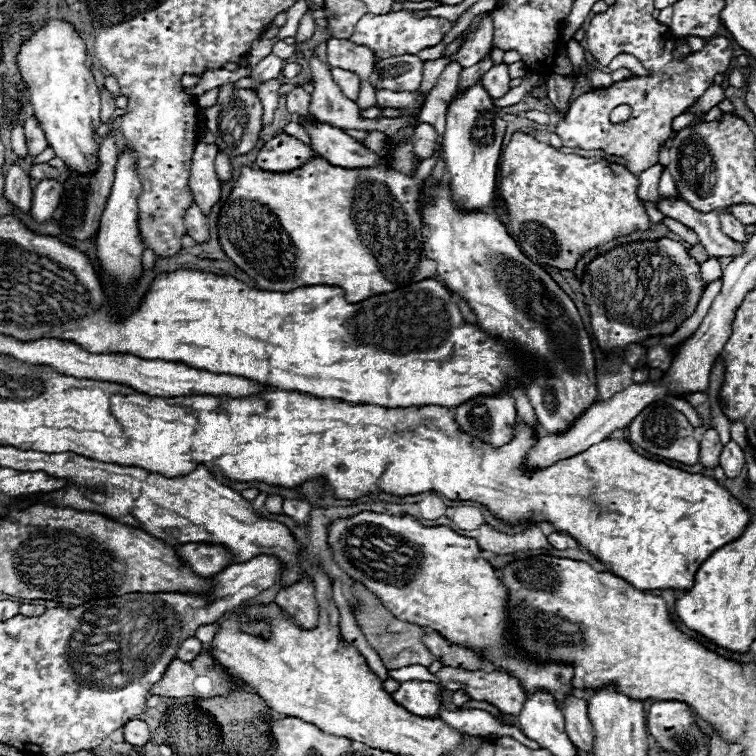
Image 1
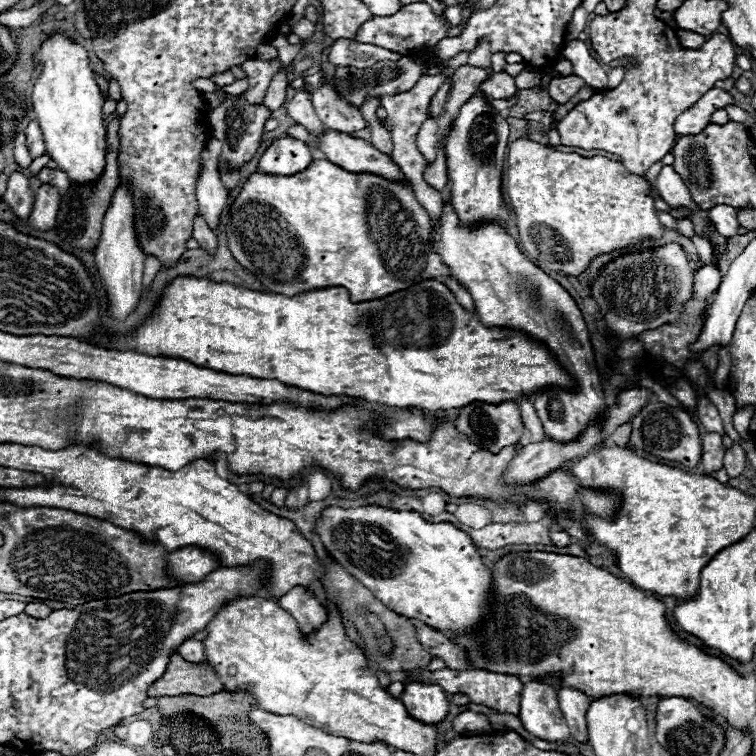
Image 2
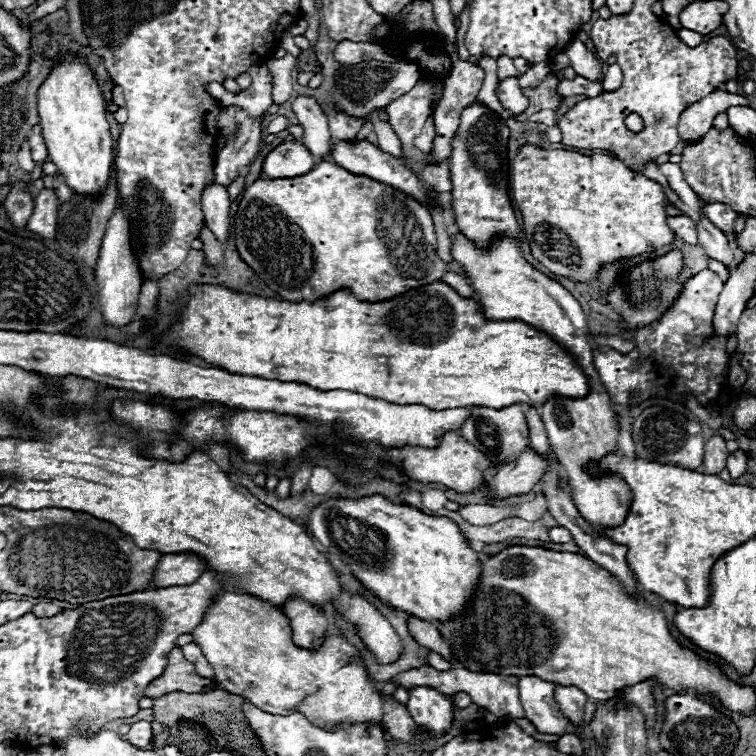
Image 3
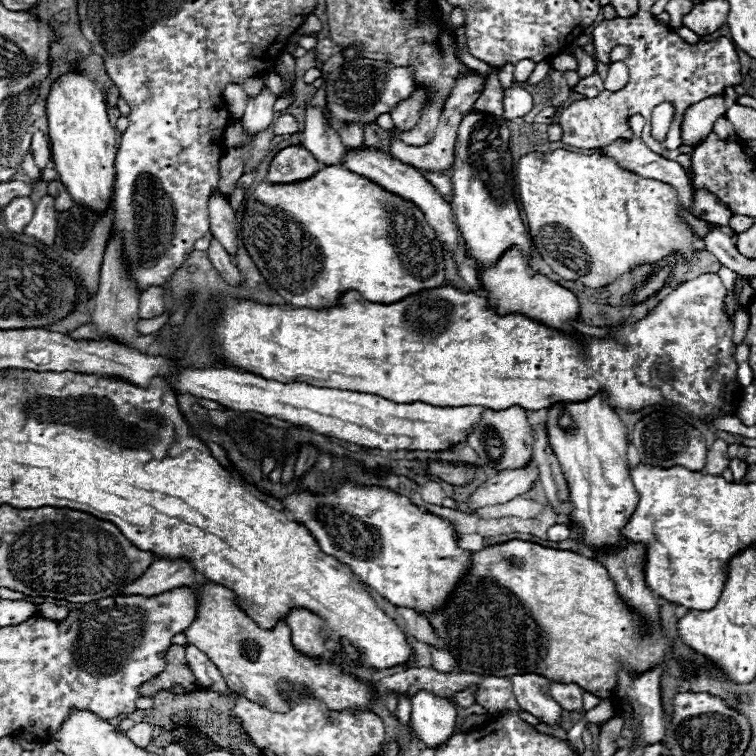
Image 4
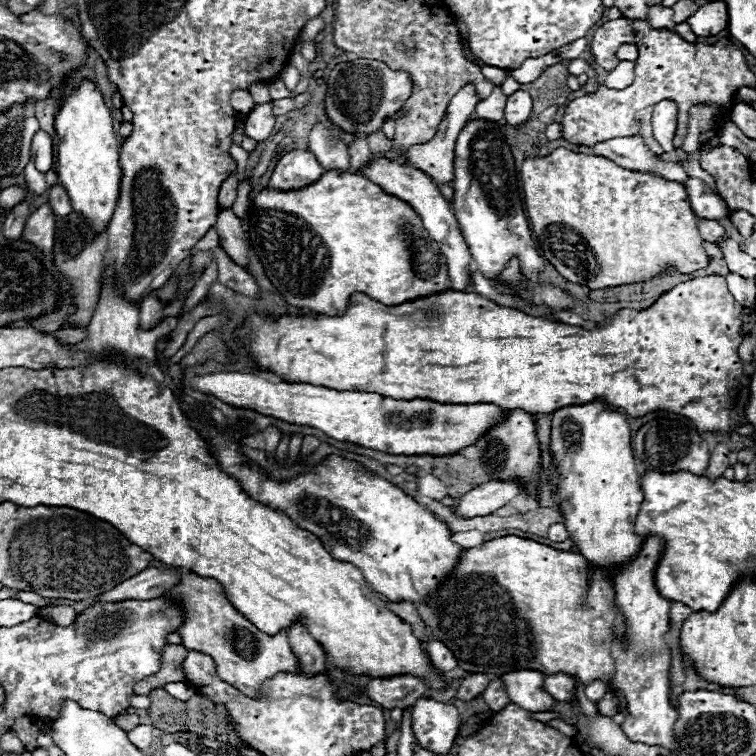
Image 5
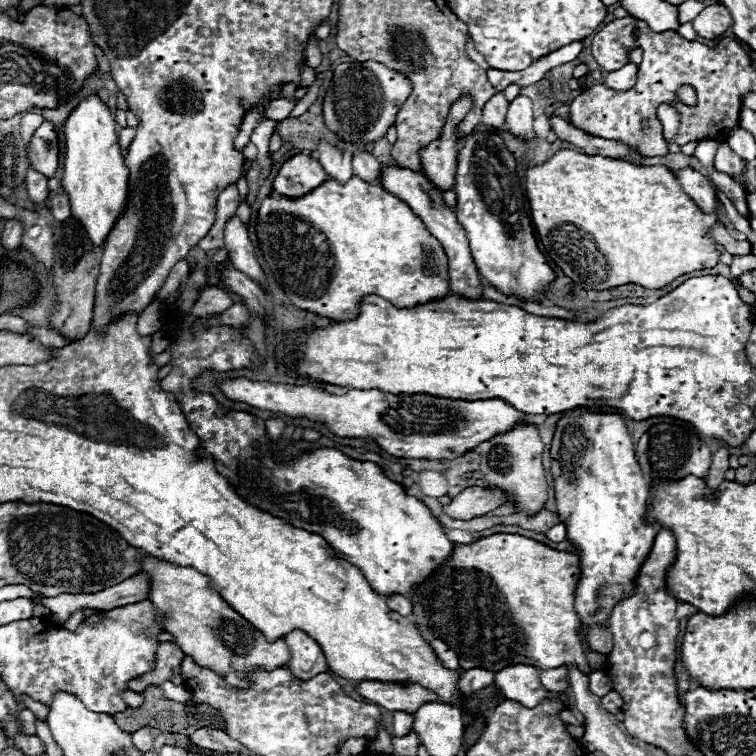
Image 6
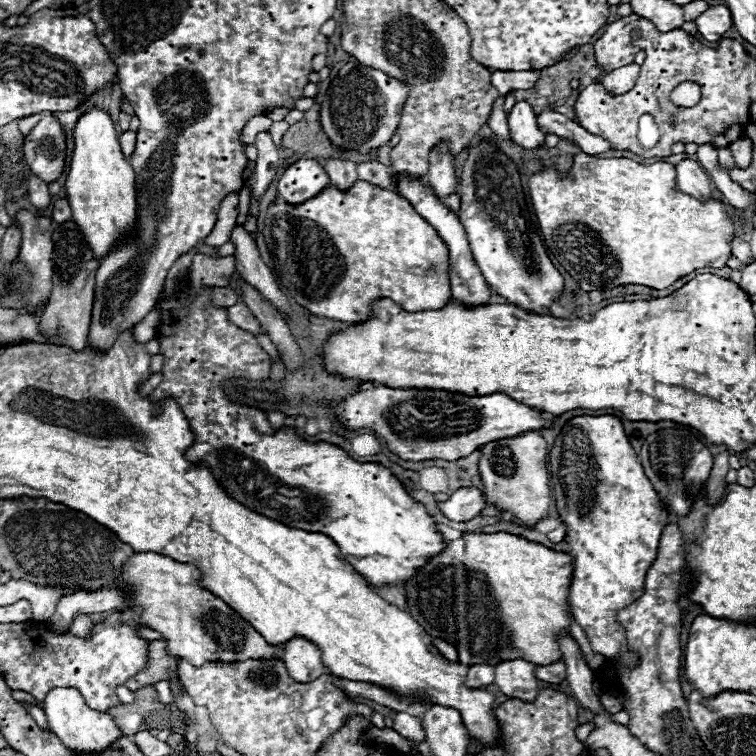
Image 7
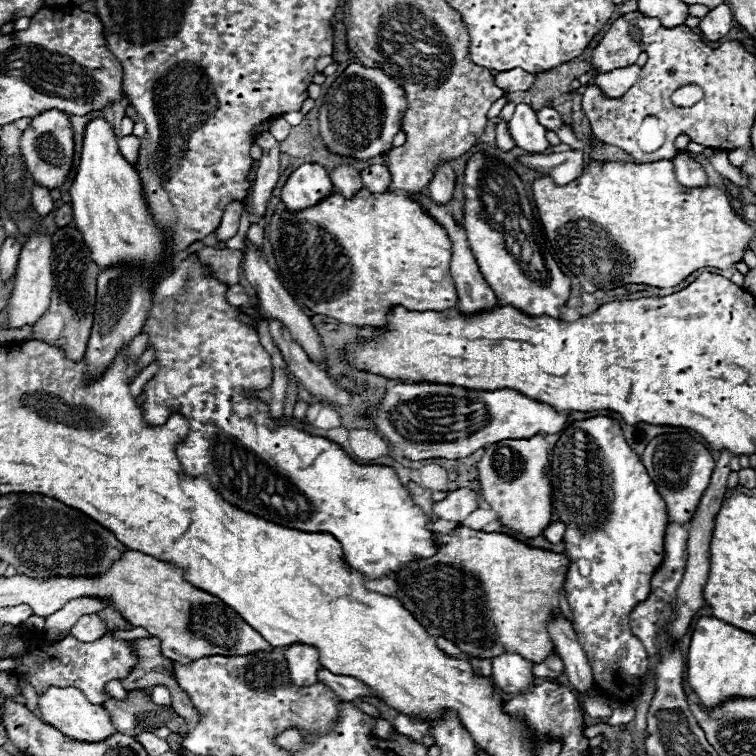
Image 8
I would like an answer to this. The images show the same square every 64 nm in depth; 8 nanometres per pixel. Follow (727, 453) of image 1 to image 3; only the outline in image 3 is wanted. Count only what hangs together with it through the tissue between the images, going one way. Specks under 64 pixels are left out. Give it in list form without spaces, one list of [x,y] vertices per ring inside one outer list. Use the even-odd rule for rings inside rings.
[[[736,450],[736,452],[728,454],[728,458],[726,458],[726,470],[730,472],[732,478],[742,476],[746,472],[746,468],[748,468],[748,458],[746,458],[746,454],[742,450]]]

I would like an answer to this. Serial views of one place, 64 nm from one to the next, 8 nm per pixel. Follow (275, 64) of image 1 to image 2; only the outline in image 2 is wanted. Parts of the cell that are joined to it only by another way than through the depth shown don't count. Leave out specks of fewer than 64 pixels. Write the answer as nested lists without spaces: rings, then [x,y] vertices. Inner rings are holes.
[[[247,60],[241,66],[249,81],[248,89],[241,94],[249,104],[262,104],[266,88],[274,74],[280,70],[280,60]]]

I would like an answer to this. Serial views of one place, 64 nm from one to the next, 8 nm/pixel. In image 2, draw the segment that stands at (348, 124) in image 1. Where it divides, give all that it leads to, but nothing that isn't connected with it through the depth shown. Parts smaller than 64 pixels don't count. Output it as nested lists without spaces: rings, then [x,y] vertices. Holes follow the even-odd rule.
[[[324,84],[322,88],[312,92],[312,106],[316,108],[316,114],[320,116],[322,124],[328,130],[338,130],[352,134],[356,130],[368,128],[370,124],[362,118],[360,110],[352,104],[348,104],[332,84]]]

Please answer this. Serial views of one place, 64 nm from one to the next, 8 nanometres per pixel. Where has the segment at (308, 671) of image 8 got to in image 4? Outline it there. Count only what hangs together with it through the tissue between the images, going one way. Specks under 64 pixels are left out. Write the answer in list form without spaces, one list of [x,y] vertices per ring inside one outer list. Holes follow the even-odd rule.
[[[292,608],[286,616],[286,624],[292,632],[292,646],[308,656],[322,656],[326,642],[322,638],[322,620],[306,608]]]

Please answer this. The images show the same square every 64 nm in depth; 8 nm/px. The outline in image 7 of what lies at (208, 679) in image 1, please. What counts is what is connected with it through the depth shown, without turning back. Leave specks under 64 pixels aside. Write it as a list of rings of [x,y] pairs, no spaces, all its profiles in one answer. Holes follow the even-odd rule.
[[[154,640],[150,642],[150,660],[146,670],[142,670],[140,674],[132,676],[126,682],[128,690],[140,690],[144,686],[156,684],[160,680],[168,680],[168,682],[178,682],[178,674],[176,674],[176,656],[168,656],[166,654],[166,644],[164,640]]]

